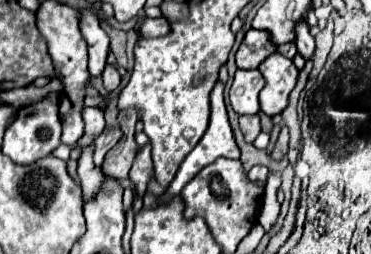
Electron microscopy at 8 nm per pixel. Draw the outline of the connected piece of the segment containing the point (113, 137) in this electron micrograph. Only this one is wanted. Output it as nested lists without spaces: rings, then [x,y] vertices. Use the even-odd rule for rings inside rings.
[[[115,128],[115,130],[105,130],[105,132],[101,132],[97,138],[95,138],[95,154],[93,154],[93,158],[95,158],[95,164],[98,167],[102,167],[103,158],[105,158],[105,152],[107,150],[111,150],[117,142],[119,142],[119,138],[123,136],[123,132],[119,130],[119,128]]]

